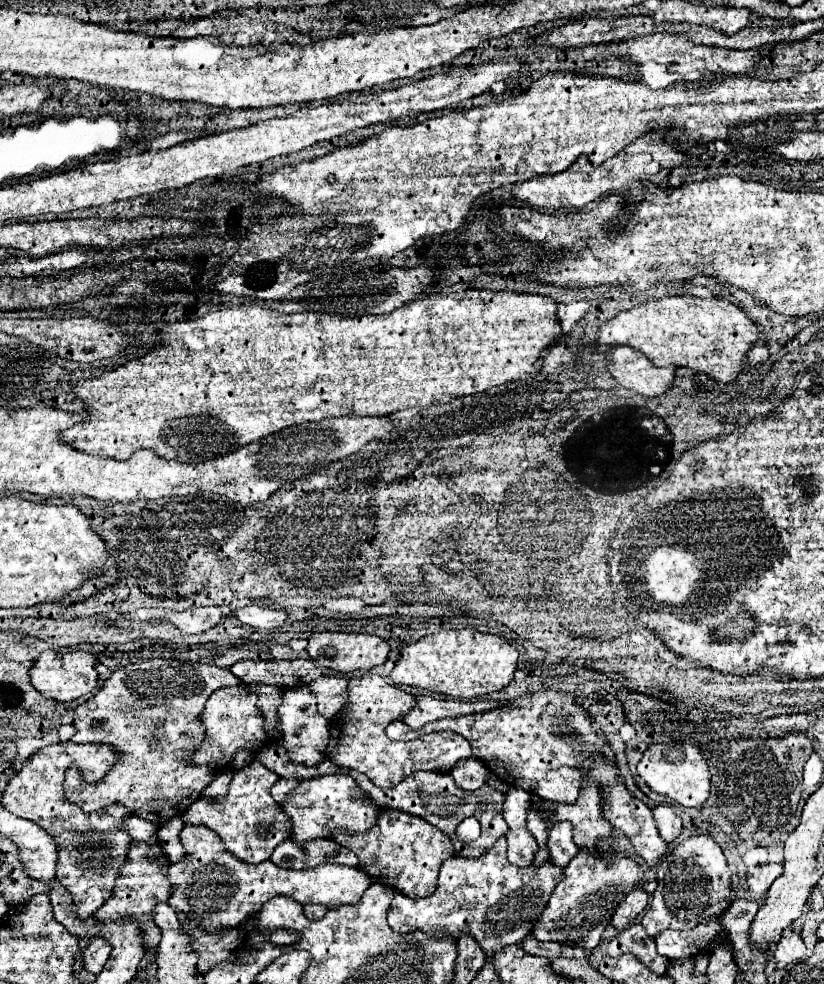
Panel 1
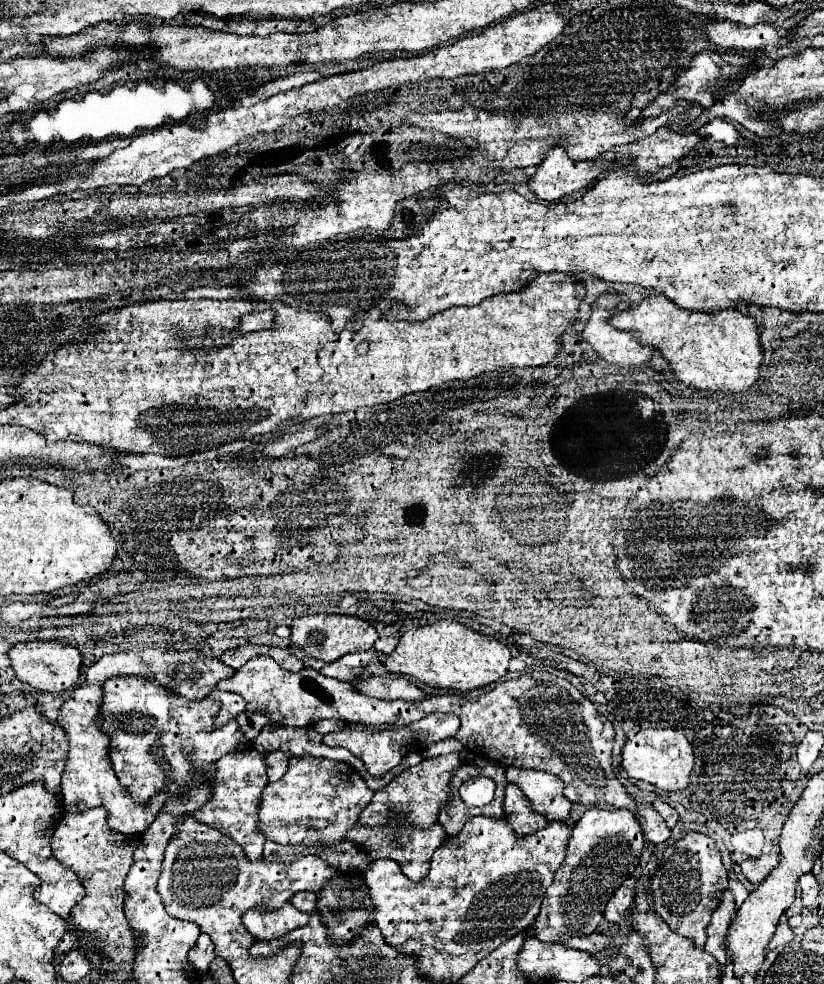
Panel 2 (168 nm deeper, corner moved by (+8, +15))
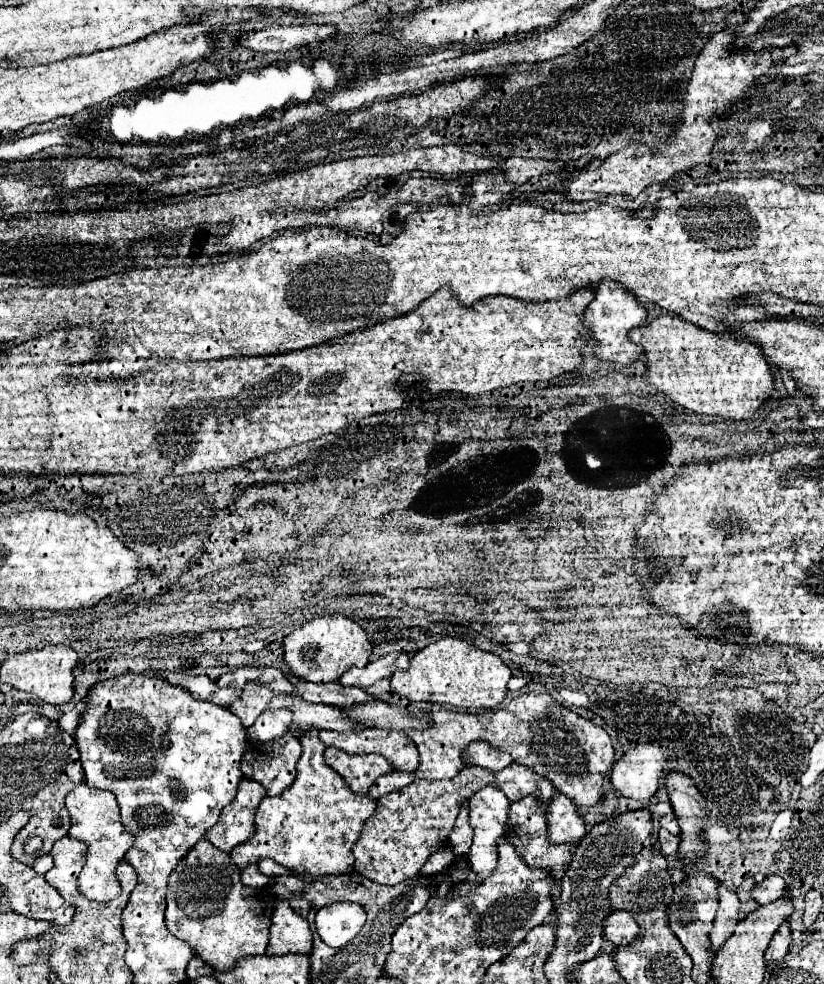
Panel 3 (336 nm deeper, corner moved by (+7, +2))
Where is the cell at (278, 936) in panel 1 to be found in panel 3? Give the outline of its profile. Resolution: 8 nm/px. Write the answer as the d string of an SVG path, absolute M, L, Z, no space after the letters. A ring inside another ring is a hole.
M287 900L277 902L277 910L273 914L271 936L267 954L291 954L291 952L311 952L311 930L303 916L295 914Z

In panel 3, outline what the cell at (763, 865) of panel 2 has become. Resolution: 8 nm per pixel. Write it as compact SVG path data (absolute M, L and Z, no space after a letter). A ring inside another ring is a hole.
M765 876L763 882L755 884L753 890L751 890L751 896L757 904L769 904L777 898L781 898L781 894L787 894L787 884L781 876Z

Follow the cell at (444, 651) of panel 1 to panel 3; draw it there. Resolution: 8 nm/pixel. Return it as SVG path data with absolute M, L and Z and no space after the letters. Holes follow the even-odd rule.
M445 636L417 650L407 670L397 670L391 676L391 690L411 702L435 702L455 708L497 708L507 694L511 670L497 654L483 652L473 644Z

